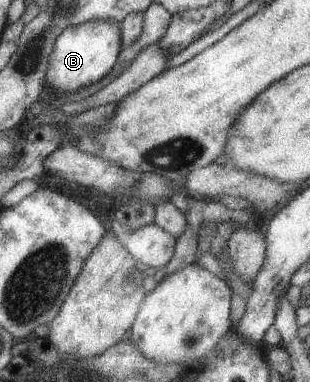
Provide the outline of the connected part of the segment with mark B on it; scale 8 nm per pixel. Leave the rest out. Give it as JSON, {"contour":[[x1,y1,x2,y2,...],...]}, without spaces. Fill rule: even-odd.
{"contour":[[89,20,74,26,65,26,55,38,44,75,44,83,52,91,66,98,69,94,99,81,112,71,121,53,118,24,105,20]]}

